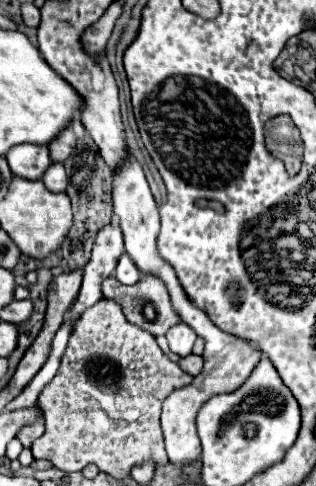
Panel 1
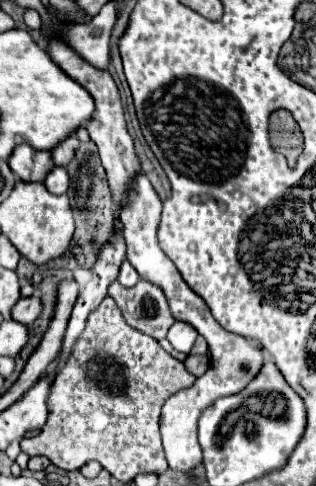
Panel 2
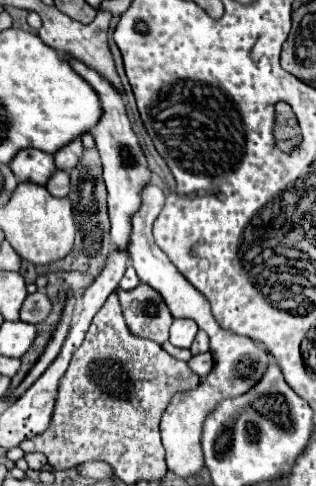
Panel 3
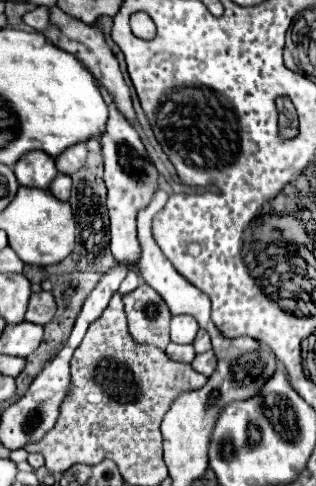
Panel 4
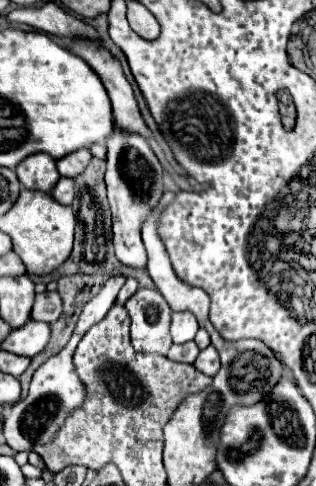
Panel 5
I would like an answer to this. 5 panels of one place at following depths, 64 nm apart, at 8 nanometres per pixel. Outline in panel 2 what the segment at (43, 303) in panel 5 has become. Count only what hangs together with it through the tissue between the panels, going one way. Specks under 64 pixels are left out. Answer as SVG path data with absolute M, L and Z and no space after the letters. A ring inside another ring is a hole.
M28 296L28 298L22 298L20 304L16 304L16 308L12 308L12 318L16 322L22 322L22 324L32 324L36 322L36 318L40 318L42 314L42 300L38 296Z

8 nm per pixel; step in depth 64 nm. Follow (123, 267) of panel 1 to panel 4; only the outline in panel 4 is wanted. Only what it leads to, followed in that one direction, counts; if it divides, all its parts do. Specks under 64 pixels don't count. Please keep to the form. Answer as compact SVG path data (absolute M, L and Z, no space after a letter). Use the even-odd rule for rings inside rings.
M128 272L128 276L126 276L126 280L122 282L122 286L120 286L120 296L124 296L124 294L130 294L132 290L136 290L140 286L140 280L138 280L138 276L136 276L136 272Z

